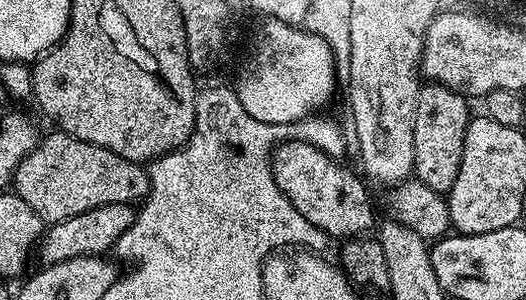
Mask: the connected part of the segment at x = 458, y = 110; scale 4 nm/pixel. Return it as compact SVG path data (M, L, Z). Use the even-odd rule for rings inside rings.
M426 82L419 87L418 90L418 105L416 106L416 122L414 123L414 170L413 175L420 182L424 182L424 186L430 186L432 190L441 192L443 194L449 194L452 190L452 186L456 182L456 174L460 174L460 158L464 158L464 134L468 130L470 121L472 119L472 111L468 105L467 97L463 96L460 92L453 92L448 86L443 84L435 84L433 82Z

